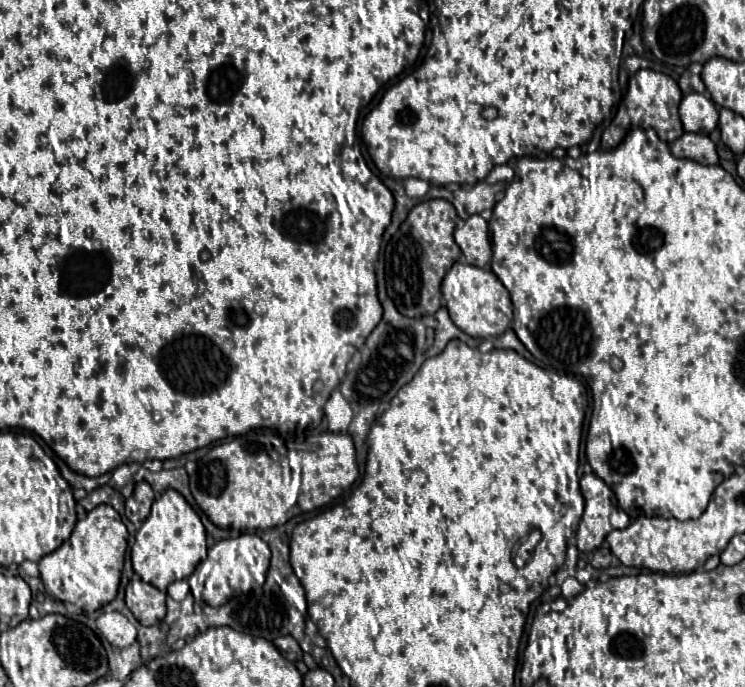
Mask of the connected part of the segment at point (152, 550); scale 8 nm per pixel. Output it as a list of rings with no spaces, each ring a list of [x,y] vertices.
[[[166,490],[158,500],[154,500],[150,516],[136,532],[136,544],[130,549],[134,572],[160,592],[166,592],[166,588],[172,582],[188,578],[192,570],[204,560],[204,556],[206,556],[206,530],[198,514],[190,508],[190,504],[184,500],[180,492]]]

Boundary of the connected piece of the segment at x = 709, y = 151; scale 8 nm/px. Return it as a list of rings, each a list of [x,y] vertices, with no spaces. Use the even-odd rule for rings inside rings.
[[[684,132],[678,140],[670,144],[670,152],[676,158],[696,160],[700,164],[718,164],[718,154],[714,142],[706,134]]]

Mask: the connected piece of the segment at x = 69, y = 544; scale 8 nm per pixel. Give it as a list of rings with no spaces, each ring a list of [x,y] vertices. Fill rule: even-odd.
[[[100,504],[86,514],[86,518],[76,522],[72,536],[52,554],[38,562],[40,578],[48,596],[70,602],[84,612],[94,612],[116,598],[124,554],[128,550],[128,530],[120,514],[108,506]]]

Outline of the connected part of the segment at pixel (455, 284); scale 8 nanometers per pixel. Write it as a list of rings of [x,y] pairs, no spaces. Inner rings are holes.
[[[456,262],[448,274],[442,280],[442,296],[446,298],[446,308],[450,312],[452,322],[464,330],[466,334],[470,334],[472,338],[488,338],[488,336],[500,336],[504,334],[504,330],[510,326],[512,322],[512,302],[508,296],[508,290],[500,284],[500,280],[496,278],[496,274],[488,268],[478,268],[466,262]]]

